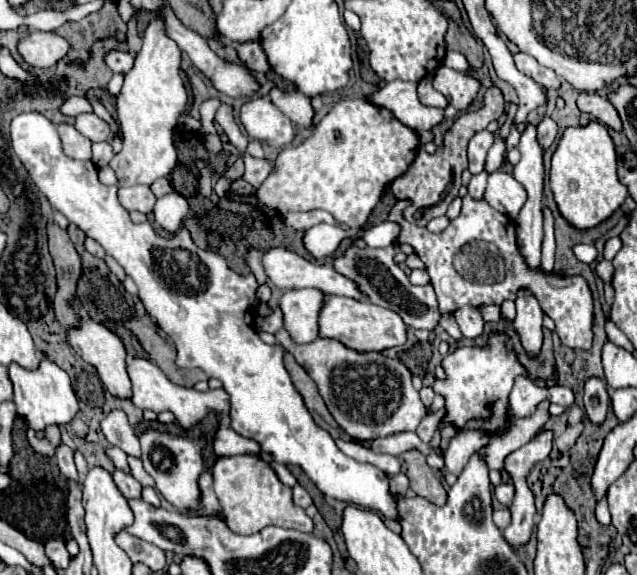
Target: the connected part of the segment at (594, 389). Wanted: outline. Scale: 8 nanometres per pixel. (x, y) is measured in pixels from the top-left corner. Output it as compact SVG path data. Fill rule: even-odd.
M590 377L584 383L584 409L586 409L586 417L590 419L592 425L600 427L606 421L608 415L608 407L610 407L610 393L608 393L608 385L604 379L600 377Z

